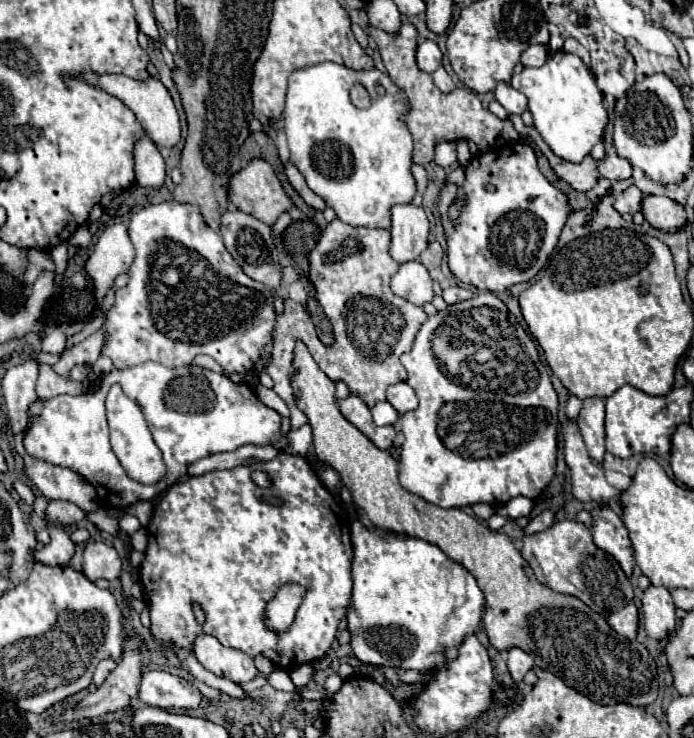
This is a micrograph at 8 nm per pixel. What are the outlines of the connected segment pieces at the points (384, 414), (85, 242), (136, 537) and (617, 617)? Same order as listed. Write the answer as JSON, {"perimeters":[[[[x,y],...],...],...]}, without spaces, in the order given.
{"perimeters":[[[[384,401],[384,403],[378,403],[372,407],[372,417],[374,417],[376,425],[384,427],[384,425],[394,425],[398,421],[400,413],[388,401]]],[[[80,227],[72,237],[70,237],[70,245],[76,245],[76,247],[90,247],[92,243],[92,235],[86,227]]],[[[140,528],[132,537],[131,544],[134,550],[145,551],[148,545],[148,533],[144,528]]],[[[634,603],[626,605],[624,609],[612,613],[608,617],[608,623],[612,625],[612,629],[628,639],[636,639],[638,633],[638,607]]]]}

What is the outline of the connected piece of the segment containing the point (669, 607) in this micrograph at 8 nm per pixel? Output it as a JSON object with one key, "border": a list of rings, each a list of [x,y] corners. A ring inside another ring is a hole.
{"border":[[[650,585],[642,595],[642,609],[648,635],[658,641],[668,639],[676,629],[676,613],[670,591],[666,587]]]}

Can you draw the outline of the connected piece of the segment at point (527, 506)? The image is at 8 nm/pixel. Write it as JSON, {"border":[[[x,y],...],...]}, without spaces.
{"border":[[[516,497],[516,499],[510,499],[508,503],[500,505],[498,513],[504,515],[504,517],[510,517],[510,519],[518,519],[518,517],[528,517],[530,511],[532,511],[532,507],[534,507],[532,499]]]}

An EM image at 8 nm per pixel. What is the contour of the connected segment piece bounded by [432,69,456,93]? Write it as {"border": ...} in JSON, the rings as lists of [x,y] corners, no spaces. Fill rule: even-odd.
{"border":[[[438,69],[438,73],[434,73],[432,77],[434,77],[434,83],[436,83],[444,93],[450,93],[450,91],[454,91],[454,89],[456,89],[456,85],[452,83],[450,75],[446,75],[446,71],[444,71],[444,69]]]}

